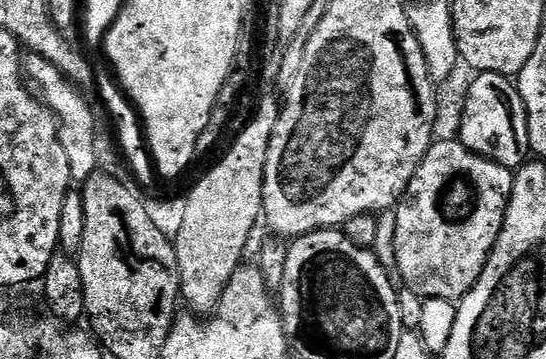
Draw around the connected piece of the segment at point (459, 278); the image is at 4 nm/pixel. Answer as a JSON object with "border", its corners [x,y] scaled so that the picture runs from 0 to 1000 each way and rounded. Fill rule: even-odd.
{"border":[[[800,387],[786,412],[769,465],[755,490],[747,529],[736,549],[736,565],[723,582],[725,694],[723,755],[769,822],[769,830],[826,827],[835,791],[841,811],[853,816],[875,786],[894,727],[901,688],[923,627],[923,588],[930,579],[930,543],[938,535],[940,471],[923,468],[886,435],[857,421],[848,401],[828,390]]]}

